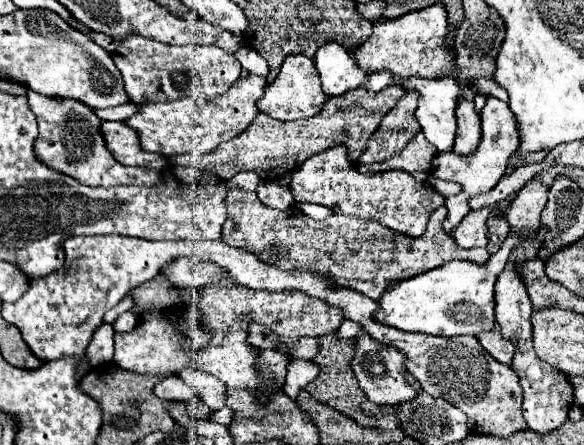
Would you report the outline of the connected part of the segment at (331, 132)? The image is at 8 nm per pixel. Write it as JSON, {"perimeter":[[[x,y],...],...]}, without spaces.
{"perimeter":[[[355,88],[355,92],[345,92],[343,96],[329,98],[323,106],[323,110],[307,120],[293,120],[293,122],[281,122],[273,120],[267,114],[259,114],[247,132],[241,132],[229,142],[219,144],[219,148],[207,156],[193,156],[193,154],[181,154],[169,158],[171,164],[175,166],[191,166],[191,168],[201,168],[205,172],[215,172],[221,180],[233,178],[237,172],[251,170],[255,172],[263,182],[273,182],[281,180],[283,176],[289,176],[295,172],[307,158],[325,152],[335,146],[345,146],[347,148],[347,158],[351,162],[357,162],[359,156],[367,148],[367,140],[371,134],[377,130],[381,124],[383,114],[387,112],[383,104],[381,92],[369,92],[365,88]]]}

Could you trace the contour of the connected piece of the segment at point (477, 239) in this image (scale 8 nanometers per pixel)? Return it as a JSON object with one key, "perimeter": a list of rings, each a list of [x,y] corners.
{"perimeter":[[[479,208],[471,210],[449,234],[455,238],[455,242],[461,248],[475,248],[475,246],[485,246],[485,236],[487,236],[487,222],[489,218],[489,208]]]}

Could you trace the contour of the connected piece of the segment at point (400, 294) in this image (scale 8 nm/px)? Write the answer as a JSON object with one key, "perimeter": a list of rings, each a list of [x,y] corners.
{"perimeter":[[[503,242],[499,252],[495,252],[489,258],[487,266],[455,260],[439,268],[427,270],[423,274],[417,274],[413,278],[393,282],[379,298],[377,302],[379,308],[375,310],[373,320],[379,320],[379,324],[387,324],[403,332],[437,334],[437,336],[457,336],[457,334],[477,336],[479,332],[487,332],[495,326],[493,286],[497,276],[507,266],[511,252],[513,244]]]}

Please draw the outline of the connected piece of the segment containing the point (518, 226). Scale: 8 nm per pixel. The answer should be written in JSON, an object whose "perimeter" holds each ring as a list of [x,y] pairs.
{"perimeter":[[[529,180],[509,204],[507,222],[511,224],[511,232],[525,234],[539,226],[539,216],[547,204],[549,188],[539,184],[539,180]]]}

